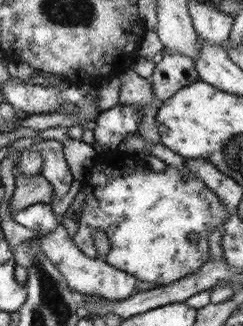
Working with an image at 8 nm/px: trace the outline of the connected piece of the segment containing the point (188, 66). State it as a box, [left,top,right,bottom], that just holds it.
[149,47,198,102]

